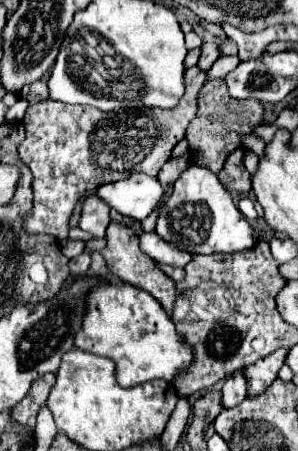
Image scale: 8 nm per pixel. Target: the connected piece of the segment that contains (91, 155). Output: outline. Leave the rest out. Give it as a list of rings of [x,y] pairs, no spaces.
[[[197,67],[187,69],[185,93],[173,109],[143,107],[105,113],[91,105],[67,105],[59,101],[31,105],[23,117],[27,137],[19,145],[19,157],[35,175],[35,205],[23,229],[27,229],[27,233],[47,233],[57,241],[65,241],[69,219],[85,191],[119,181],[131,173],[157,177],[163,163],[171,157],[171,149],[185,137],[187,125],[197,113],[197,95],[205,77],[207,75]]]

